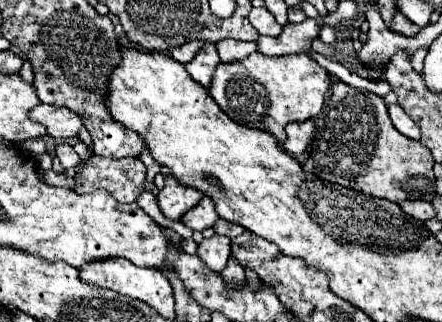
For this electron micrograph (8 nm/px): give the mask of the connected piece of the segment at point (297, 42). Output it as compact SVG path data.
M288 23L278 37L260 37L258 51L264 55L288 55L288 53L306 53L310 49L312 37L302 27L302 23Z

